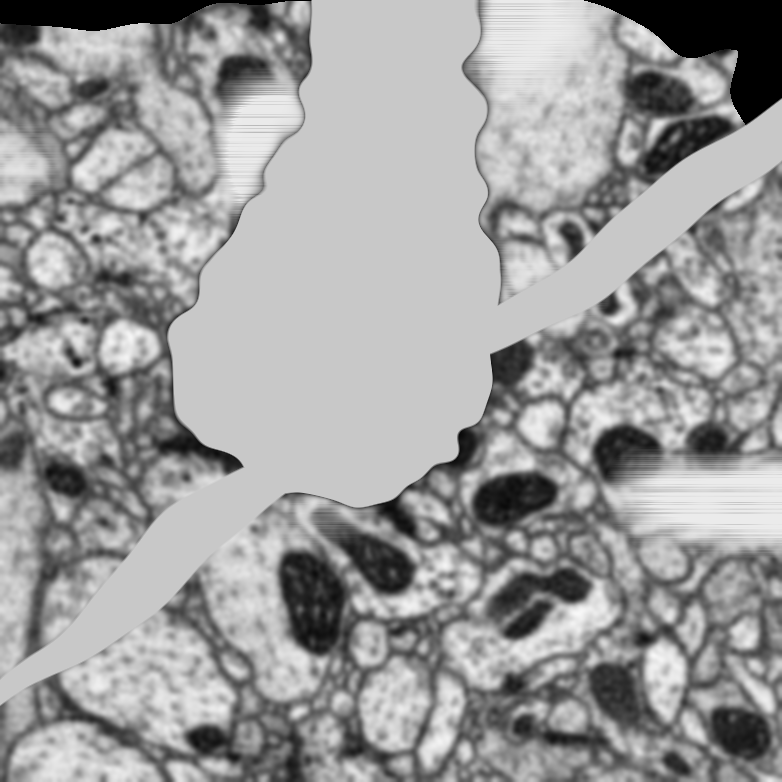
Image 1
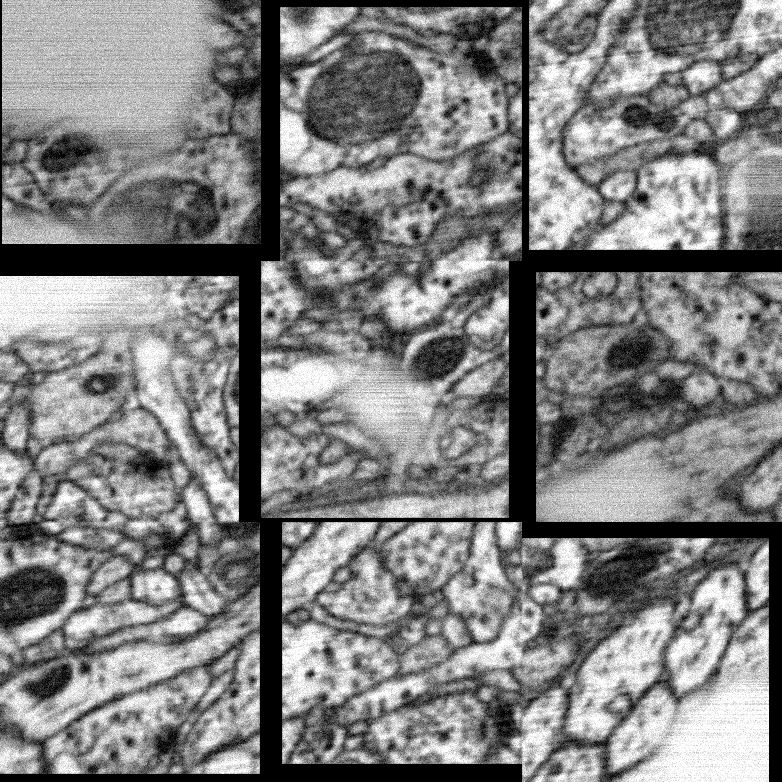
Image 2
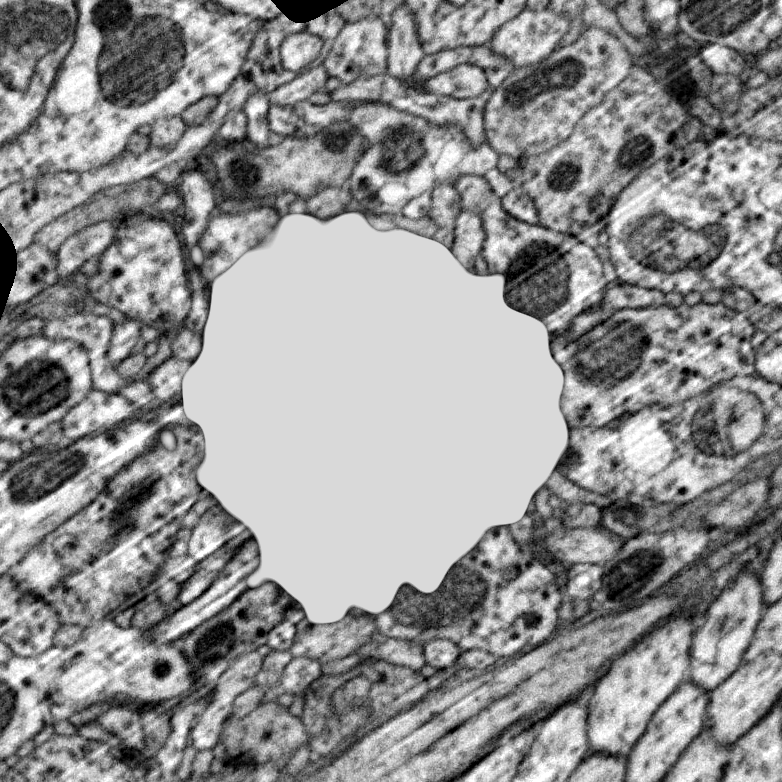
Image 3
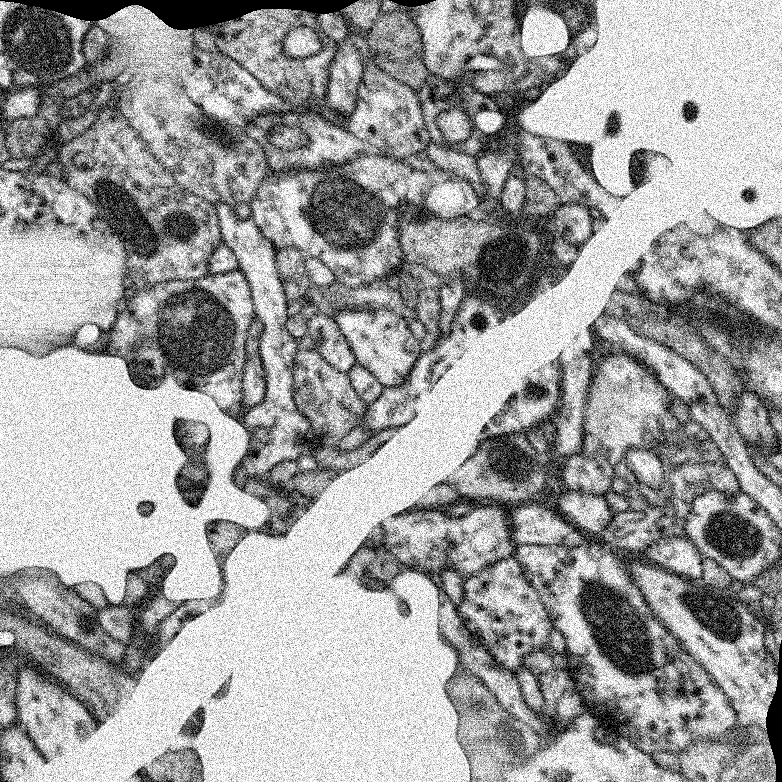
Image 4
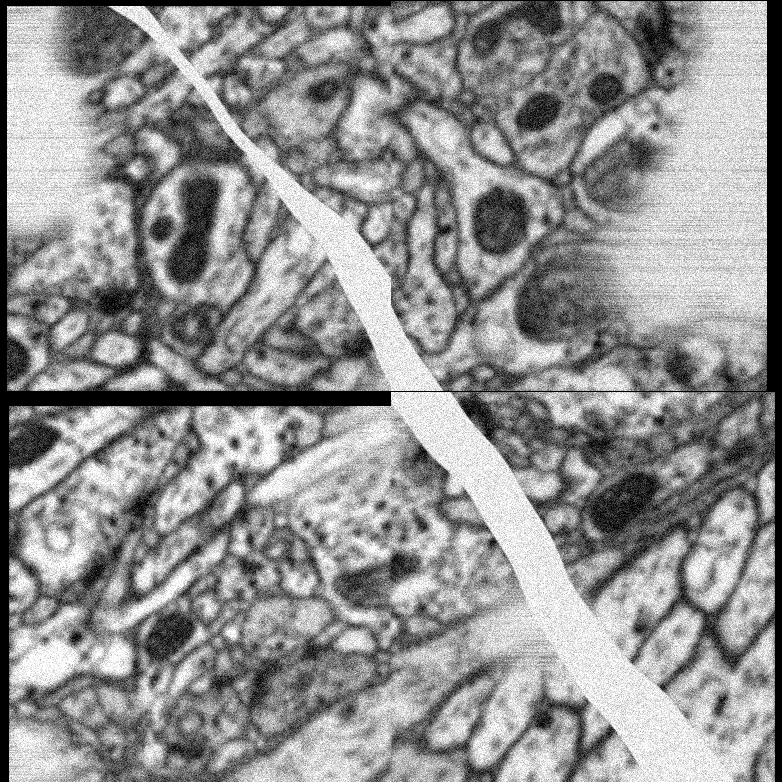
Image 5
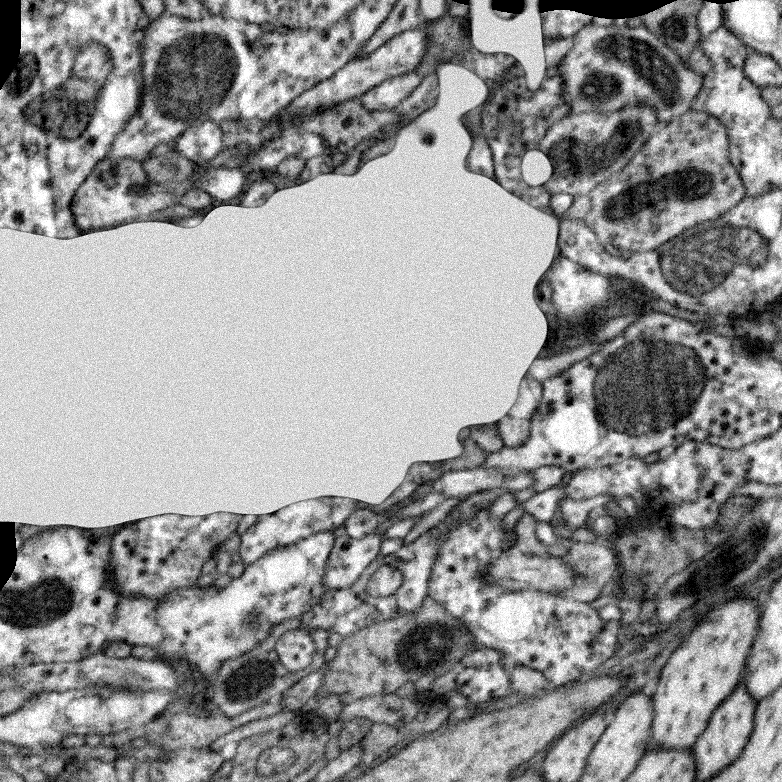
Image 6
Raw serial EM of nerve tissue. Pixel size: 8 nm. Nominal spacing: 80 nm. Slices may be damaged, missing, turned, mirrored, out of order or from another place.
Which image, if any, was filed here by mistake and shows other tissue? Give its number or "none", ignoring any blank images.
1

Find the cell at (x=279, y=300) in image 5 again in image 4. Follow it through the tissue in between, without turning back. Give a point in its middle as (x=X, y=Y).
(x=379, y=340)

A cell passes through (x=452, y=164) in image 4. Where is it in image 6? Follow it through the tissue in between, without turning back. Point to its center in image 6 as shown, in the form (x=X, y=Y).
(x=387, y=97)

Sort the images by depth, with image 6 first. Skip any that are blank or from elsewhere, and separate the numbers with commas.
6, 2, 5, 3, 4

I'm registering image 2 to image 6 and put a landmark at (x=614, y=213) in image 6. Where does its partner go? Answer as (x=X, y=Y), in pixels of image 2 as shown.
(x=56, y=159)

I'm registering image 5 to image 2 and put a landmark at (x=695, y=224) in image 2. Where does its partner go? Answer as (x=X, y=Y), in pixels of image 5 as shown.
(x=107, y=248)

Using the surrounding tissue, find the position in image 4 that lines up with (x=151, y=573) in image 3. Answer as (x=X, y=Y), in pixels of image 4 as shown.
(x=586, y=688)

